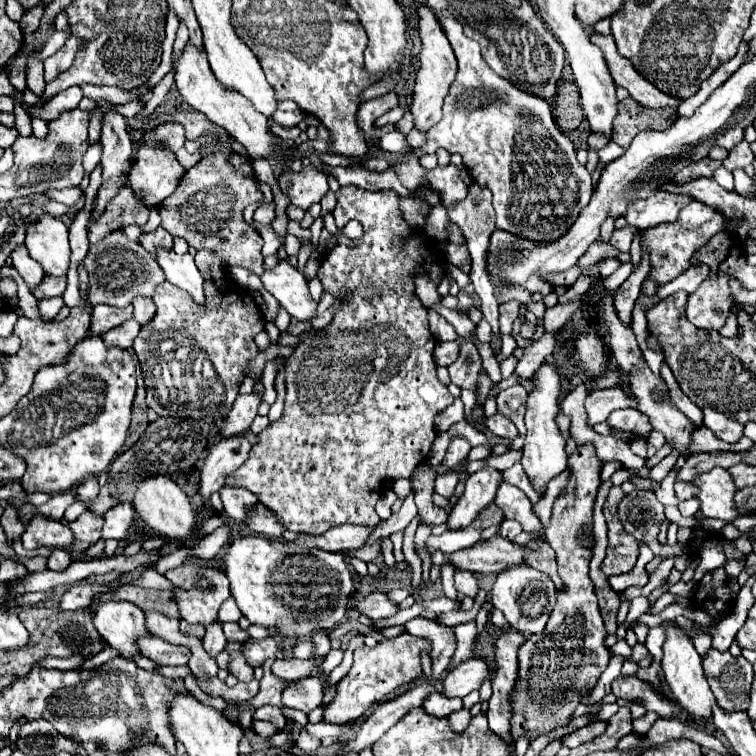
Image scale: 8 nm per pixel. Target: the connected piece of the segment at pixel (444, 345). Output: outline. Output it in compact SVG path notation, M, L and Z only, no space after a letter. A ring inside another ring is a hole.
M438 342L434 348L434 360L438 366L450 366L460 354L458 342Z

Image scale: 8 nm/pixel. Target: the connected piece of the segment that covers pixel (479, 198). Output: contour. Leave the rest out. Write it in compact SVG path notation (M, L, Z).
M480 188L480 192L470 192L462 202L456 202L454 206L446 206L448 218L460 226L460 232L466 238L466 246L470 250L472 256L472 272L470 272L470 280L474 284L476 294L482 300L482 314L484 318L492 324L492 332L498 332L498 300L492 292L492 284L488 280L488 272L486 272L486 252L488 252L488 238L492 236L492 232L496 230L494 226L494 208L492 208L492 192L488 188Z

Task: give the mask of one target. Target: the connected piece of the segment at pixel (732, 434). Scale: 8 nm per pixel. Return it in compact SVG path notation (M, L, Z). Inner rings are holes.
M702 408L702 412L704 412L704 426L710 428L716 434L716 438L724 442L738 442L742 438L744 426L740 422L728 418L726 414L720 414L718 410Z

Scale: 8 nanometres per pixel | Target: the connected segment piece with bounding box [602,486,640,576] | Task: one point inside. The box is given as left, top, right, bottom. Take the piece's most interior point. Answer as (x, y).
(622, 553)

